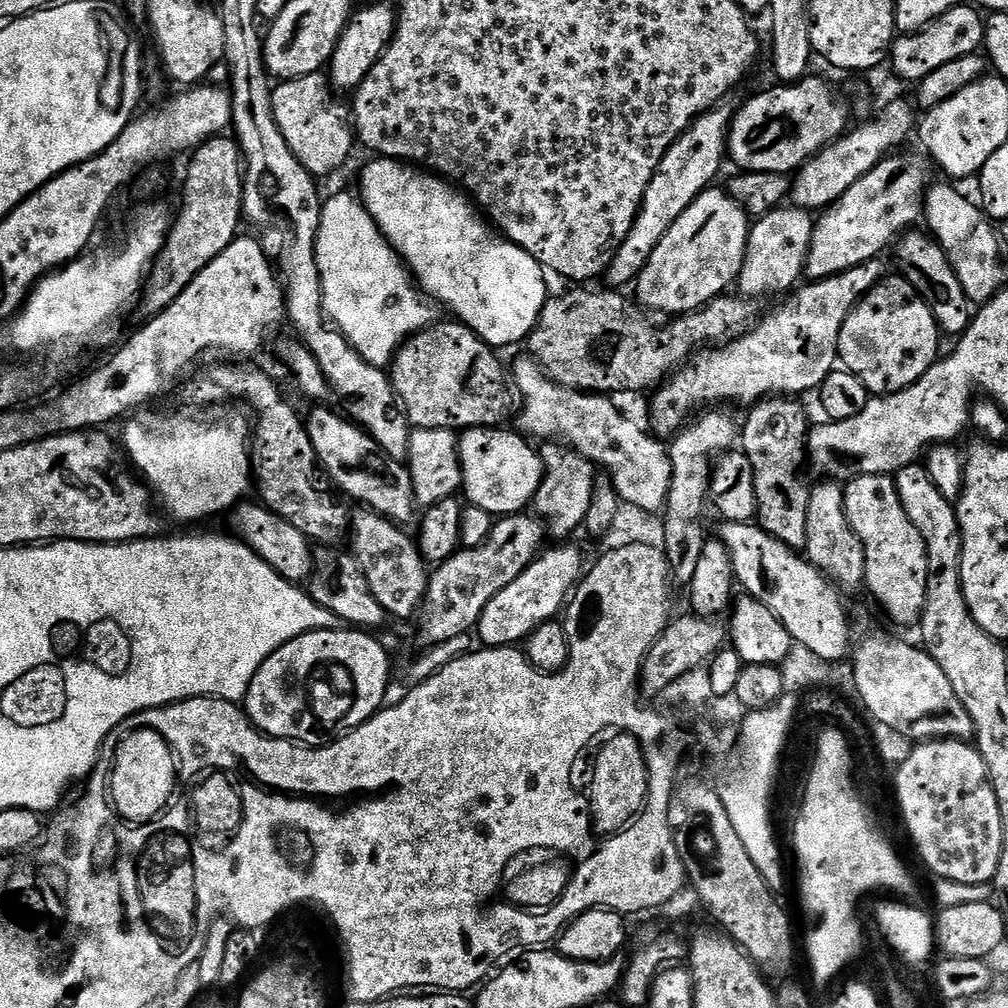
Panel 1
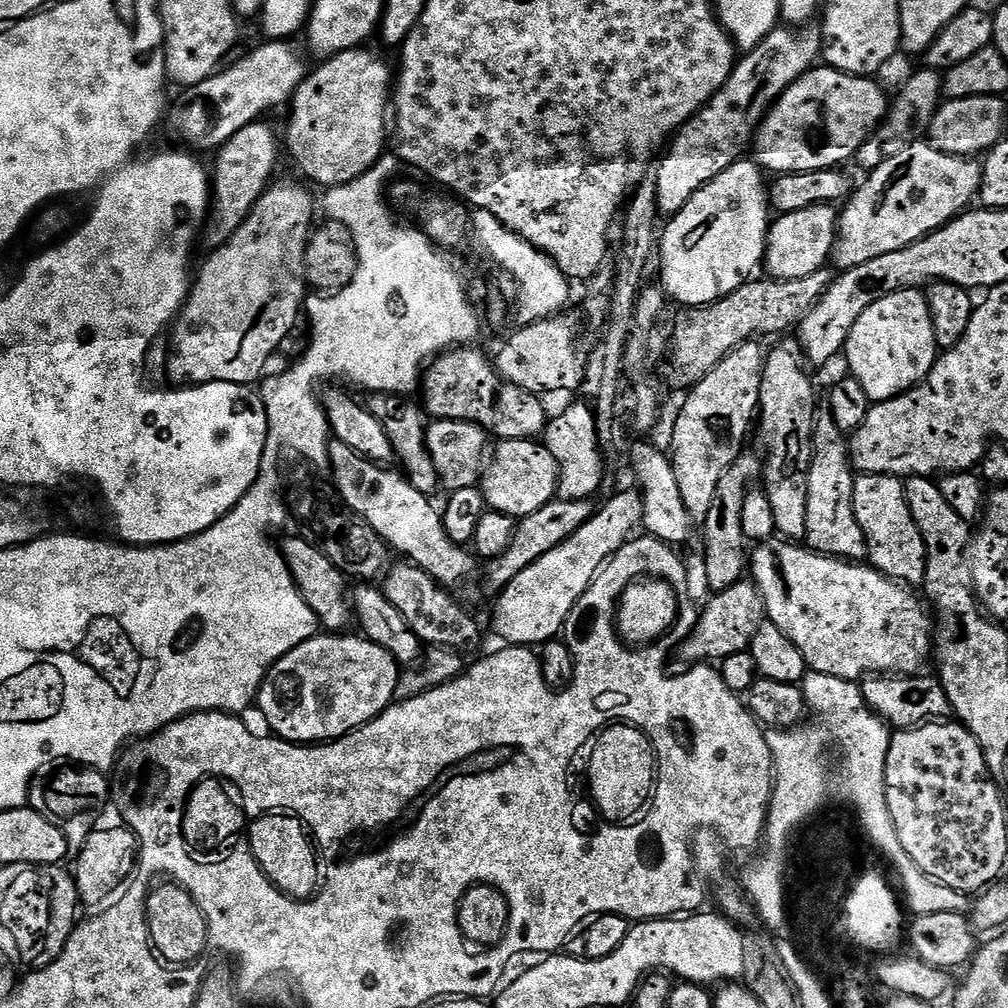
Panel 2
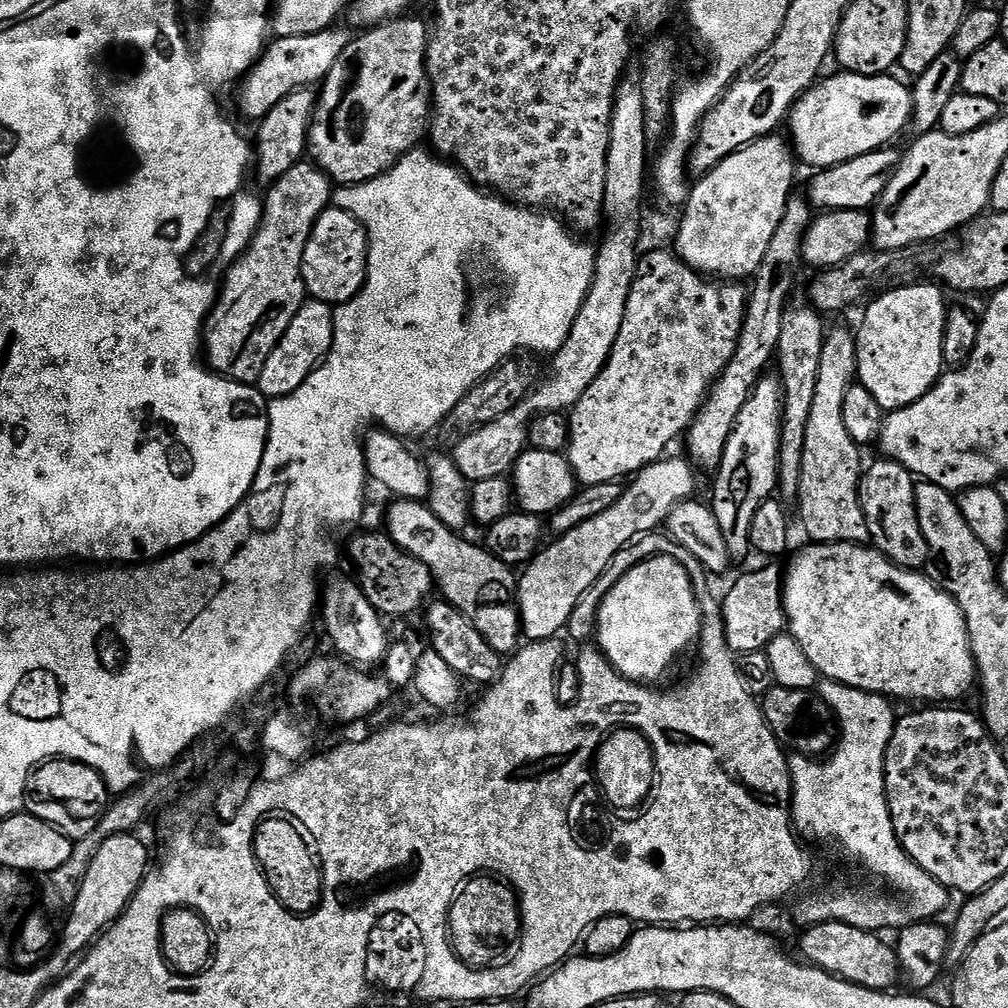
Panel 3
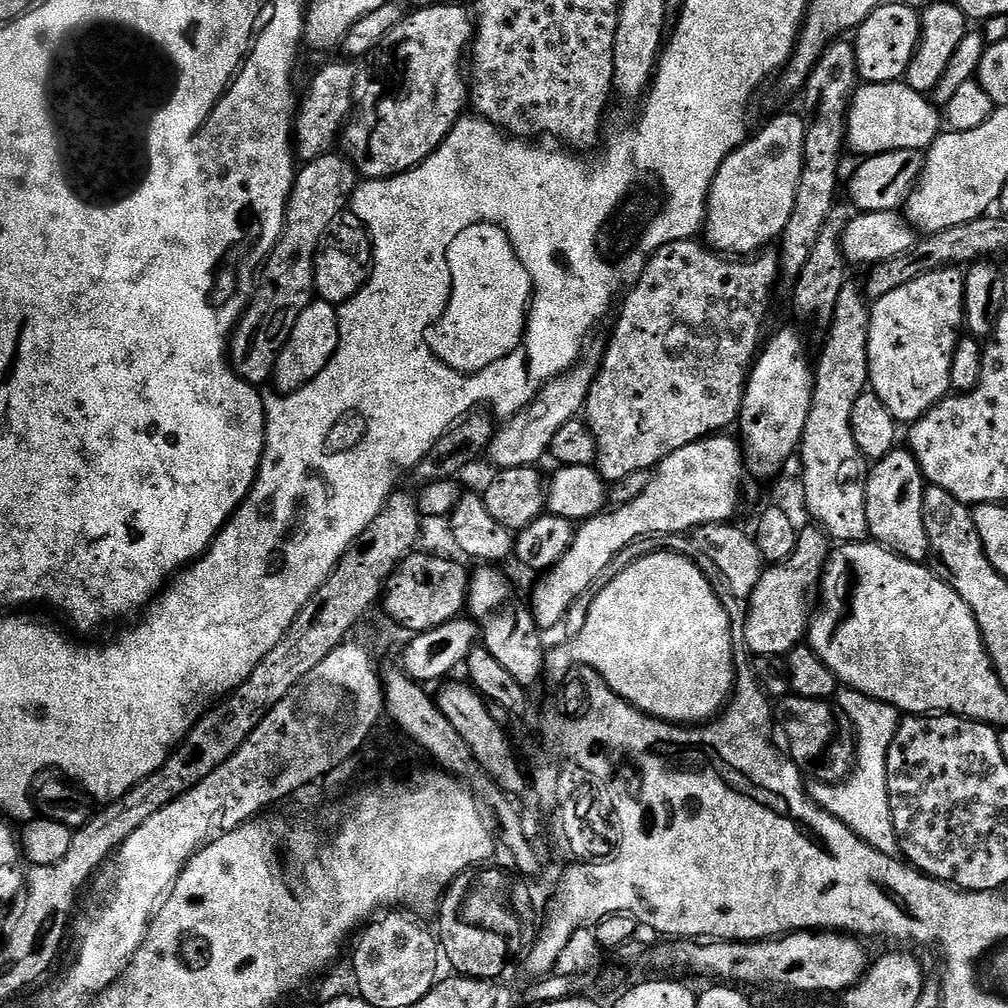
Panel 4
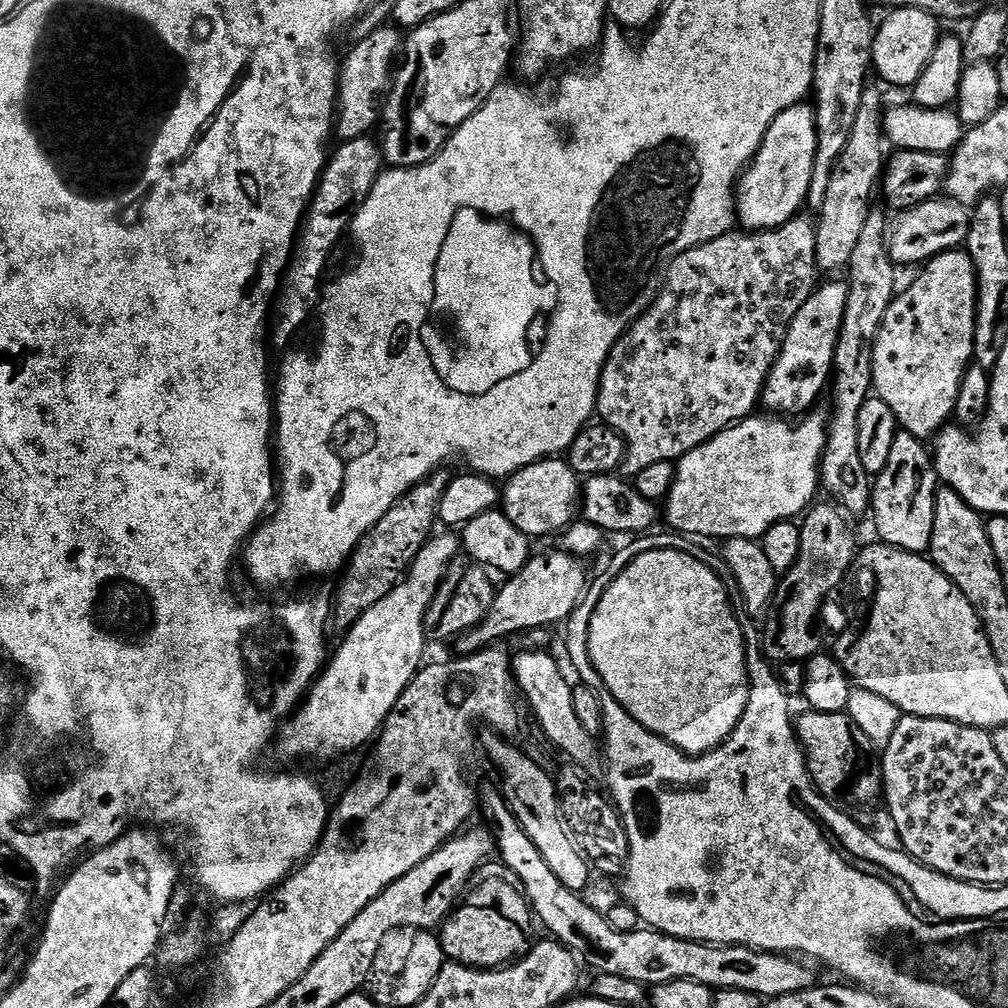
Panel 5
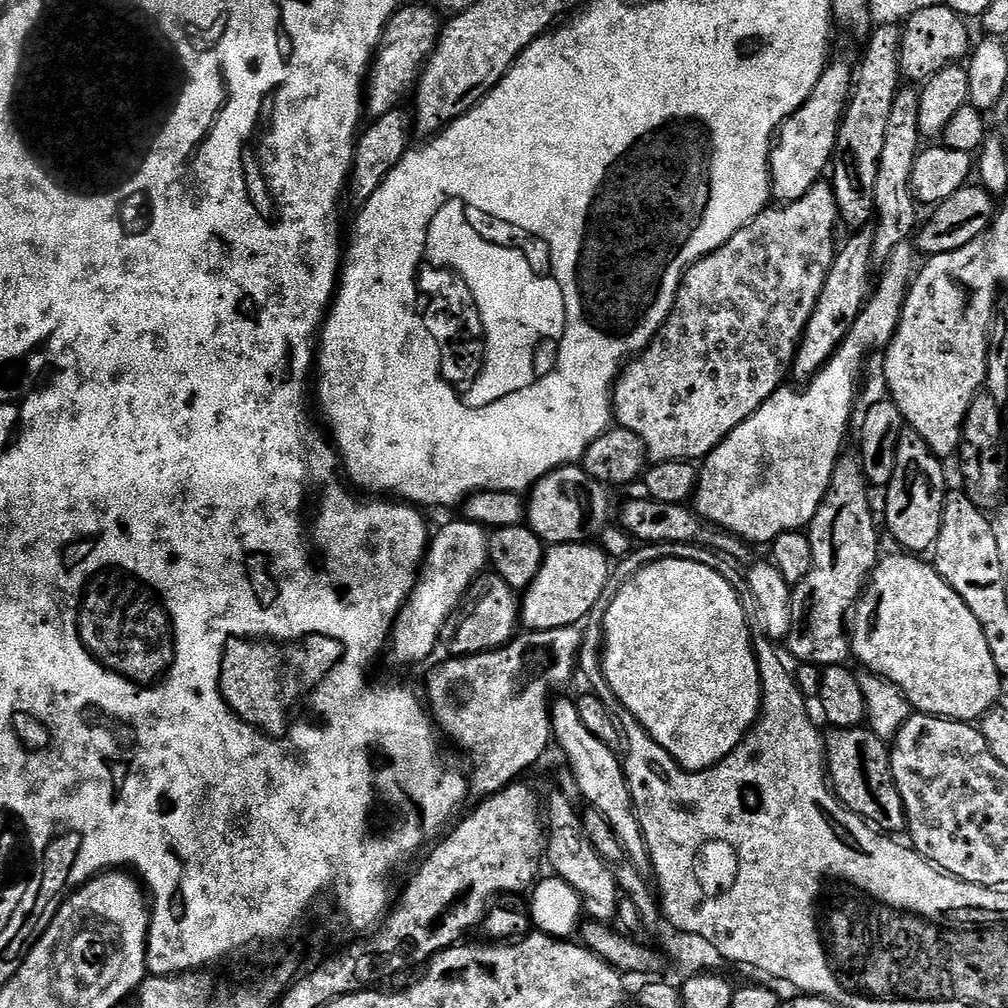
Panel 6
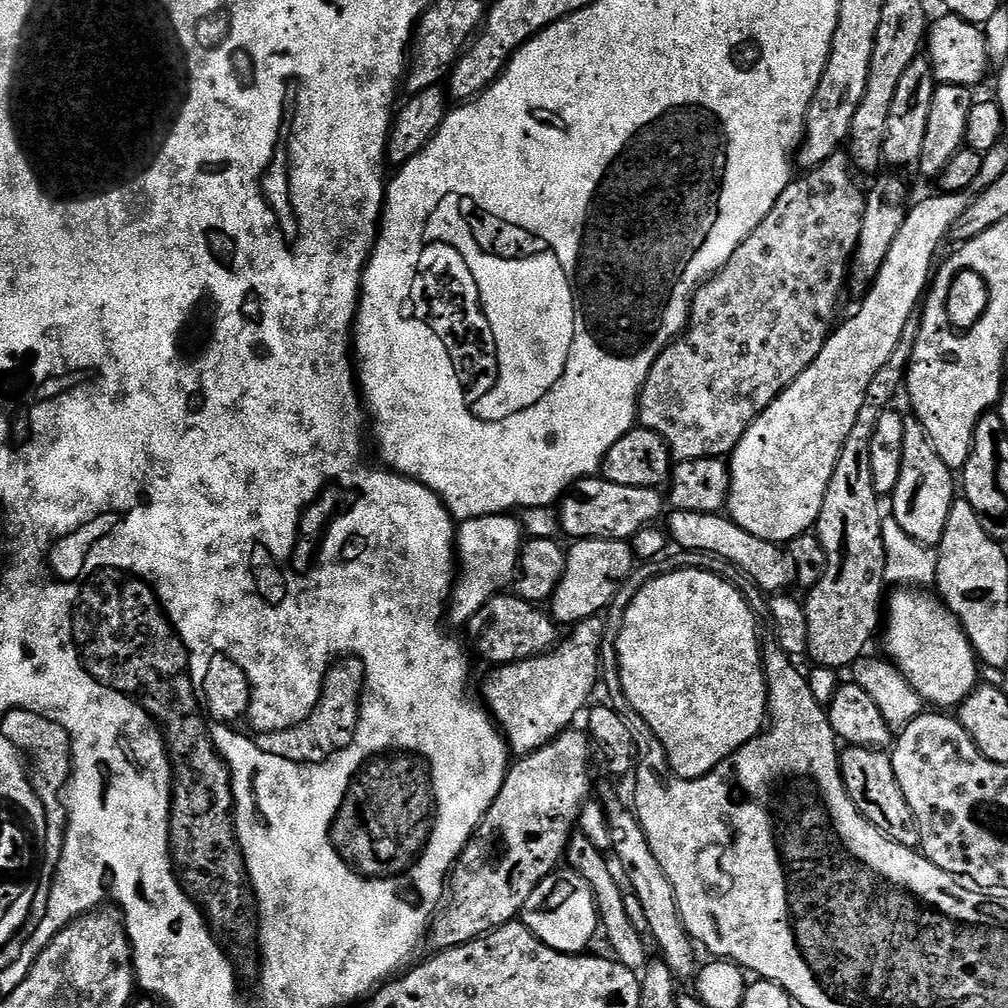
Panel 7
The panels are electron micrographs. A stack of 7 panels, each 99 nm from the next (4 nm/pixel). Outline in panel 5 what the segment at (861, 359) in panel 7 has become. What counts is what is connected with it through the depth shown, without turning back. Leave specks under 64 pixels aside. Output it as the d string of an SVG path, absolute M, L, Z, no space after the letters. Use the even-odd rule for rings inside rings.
M813 410L792 423L784 418L760 415L753 414L739 424L725 428L702 446L687 452L676 464L676 477L666 497L669 529L689 538L717 536L720 542L734 538L759 541L779 520L796 520L807 513L817 499L816 488L818 492L822 484L820 462L828 441L828 416Z

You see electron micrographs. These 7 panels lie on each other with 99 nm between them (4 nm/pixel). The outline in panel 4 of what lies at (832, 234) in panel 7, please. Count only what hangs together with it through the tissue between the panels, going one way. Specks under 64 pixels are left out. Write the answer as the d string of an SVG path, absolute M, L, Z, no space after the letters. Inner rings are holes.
M696 238L675 240L659 248L648 260L642 279L623 297L624 309L621 310L620 317L616 320L616 329L608 340L604 361L599 361L596 380L592 383L586 405L586 422L596 439L595 467L605 482L621 480L637 470L655 469L667 456L674 454L674 450L682 450L682 446L693 444L713 434L723 433L731 424L733 427L739 421L740 407L748 386L748 375L766 340L764 323L767 322L768 311L772 308L772 291L775 290L776 283L781 283L782 280L780 257L775 251L764 250L751 258L729 258L703 243L700 245L698 241Z

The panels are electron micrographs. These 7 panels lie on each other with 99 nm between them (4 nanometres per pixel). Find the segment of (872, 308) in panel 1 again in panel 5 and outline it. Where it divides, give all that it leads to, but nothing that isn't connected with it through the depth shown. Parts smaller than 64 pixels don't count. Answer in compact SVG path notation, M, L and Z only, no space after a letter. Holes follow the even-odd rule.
M953 250L927 261L919 272L920 277L892 299L882 318L872 351L872 387L879 400L894 410L897 425L903 431L928 442L953 419L964 369L974 360L976 271L967 251Z

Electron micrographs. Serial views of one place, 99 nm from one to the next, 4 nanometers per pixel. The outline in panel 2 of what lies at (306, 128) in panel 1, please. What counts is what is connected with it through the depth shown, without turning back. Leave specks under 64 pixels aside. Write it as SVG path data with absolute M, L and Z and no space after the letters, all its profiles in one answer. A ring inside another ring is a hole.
M351 48L317 63L320 65L313 72L311 69L296 87L287 109L287 155L288 152L292 155L293 162L313 185L321 184L324 190L354 182L354 178L366 174L386 152L394 72L382 57L364 51L368 50Z

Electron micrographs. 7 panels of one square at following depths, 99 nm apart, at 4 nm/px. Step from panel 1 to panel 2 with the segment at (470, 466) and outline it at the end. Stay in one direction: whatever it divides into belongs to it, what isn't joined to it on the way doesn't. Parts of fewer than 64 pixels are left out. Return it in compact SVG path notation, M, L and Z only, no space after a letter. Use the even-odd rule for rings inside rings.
M502 440L495 448L482 473L484 501L491 511L523 518L534 514L534 510L542 510L546 502L557 499L560 487L558 462L554 462L554 454L550 454L543 443L536 440Z

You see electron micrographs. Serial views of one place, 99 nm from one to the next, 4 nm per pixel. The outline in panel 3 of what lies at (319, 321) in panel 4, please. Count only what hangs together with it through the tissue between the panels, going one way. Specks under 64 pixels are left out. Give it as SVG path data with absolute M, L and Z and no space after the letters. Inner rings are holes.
M307 299L294 316L286 333L279 340L278 345L270 352L265 366L262 368L256 387L265 396L273 400L286 397L298 387L302 386L313 370L323 363L333 346L333 307L314 299Z

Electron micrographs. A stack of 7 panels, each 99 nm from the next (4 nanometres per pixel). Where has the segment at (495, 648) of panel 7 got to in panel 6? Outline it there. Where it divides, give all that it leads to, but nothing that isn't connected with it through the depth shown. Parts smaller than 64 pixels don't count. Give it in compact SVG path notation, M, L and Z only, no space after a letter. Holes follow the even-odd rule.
M491 570L485 571L483 576L477 576L476 583L469 588L466 599L440 631L442 648L448 651L445 653L449 657L473 656L509 644L522 624L520 602L517 589L512 588L506 578Z

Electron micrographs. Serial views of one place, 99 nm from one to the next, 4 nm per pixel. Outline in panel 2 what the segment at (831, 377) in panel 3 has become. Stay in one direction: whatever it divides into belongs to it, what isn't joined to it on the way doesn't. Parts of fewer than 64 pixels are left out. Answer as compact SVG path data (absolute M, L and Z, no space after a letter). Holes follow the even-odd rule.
M824 410L816 417L816 429L812 435L812 465L808 475L808 501L806 502L806 534L803 539L807 547L824 556L839 556L841 560L864 562L868 560L868 543L858 518L854 518L854 486L857 473L850 455L850 444L845 433L836 427L831 412Z

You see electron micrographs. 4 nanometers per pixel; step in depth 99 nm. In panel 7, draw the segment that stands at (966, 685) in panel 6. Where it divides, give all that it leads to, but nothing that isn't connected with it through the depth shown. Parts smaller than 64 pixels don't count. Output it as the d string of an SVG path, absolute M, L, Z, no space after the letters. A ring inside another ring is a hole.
M900 586L893 592L896 593L893 596L891 593L886 600L886 623L882 628L883 651L887 659L899 668L910 686L914 686L929 705L940 710L955 709L981 683L982 673L982 665L959 617L943 600L933 593L932 597L928 593L931 591L916 586Z

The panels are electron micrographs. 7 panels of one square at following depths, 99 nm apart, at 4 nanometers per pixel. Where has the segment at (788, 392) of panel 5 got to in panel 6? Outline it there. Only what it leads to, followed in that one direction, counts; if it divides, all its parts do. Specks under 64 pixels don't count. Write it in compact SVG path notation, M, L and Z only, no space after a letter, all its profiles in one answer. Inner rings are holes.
M856 230L851 233L848 241L839 245L834 262L830 266L830 274L826 274L826 286L822 286L822 294L818 294L818 302L814 306L814 314L810 314L810 322L806 322L806 328L800 339L800 345L796 351L796 357L792 363L791 379L797 380L797 385L803 386L809 380L821 372L826 362L836 353L838 346L848 337L848 331L854 326L858 314L870 295L870 283L868 279L872 276L872 232L868 230Z

